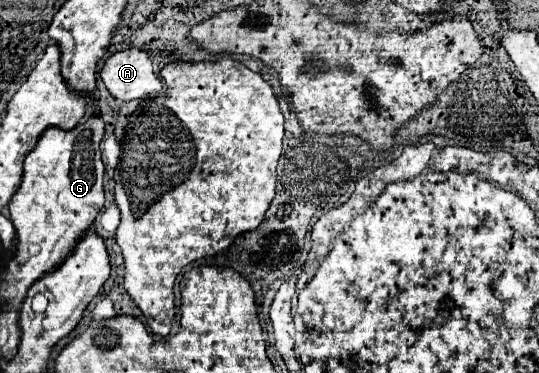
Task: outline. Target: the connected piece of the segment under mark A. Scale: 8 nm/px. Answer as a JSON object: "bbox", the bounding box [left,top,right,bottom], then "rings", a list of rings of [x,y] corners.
{"bbox":[100,48,162,102],"rings":[[[126,48],[112,54],[104,62],[100,78],[104,80],[110,94],[124,102],[138,100],[162,90],[162,84],[152,70],[148,54],[138,48]]]}

